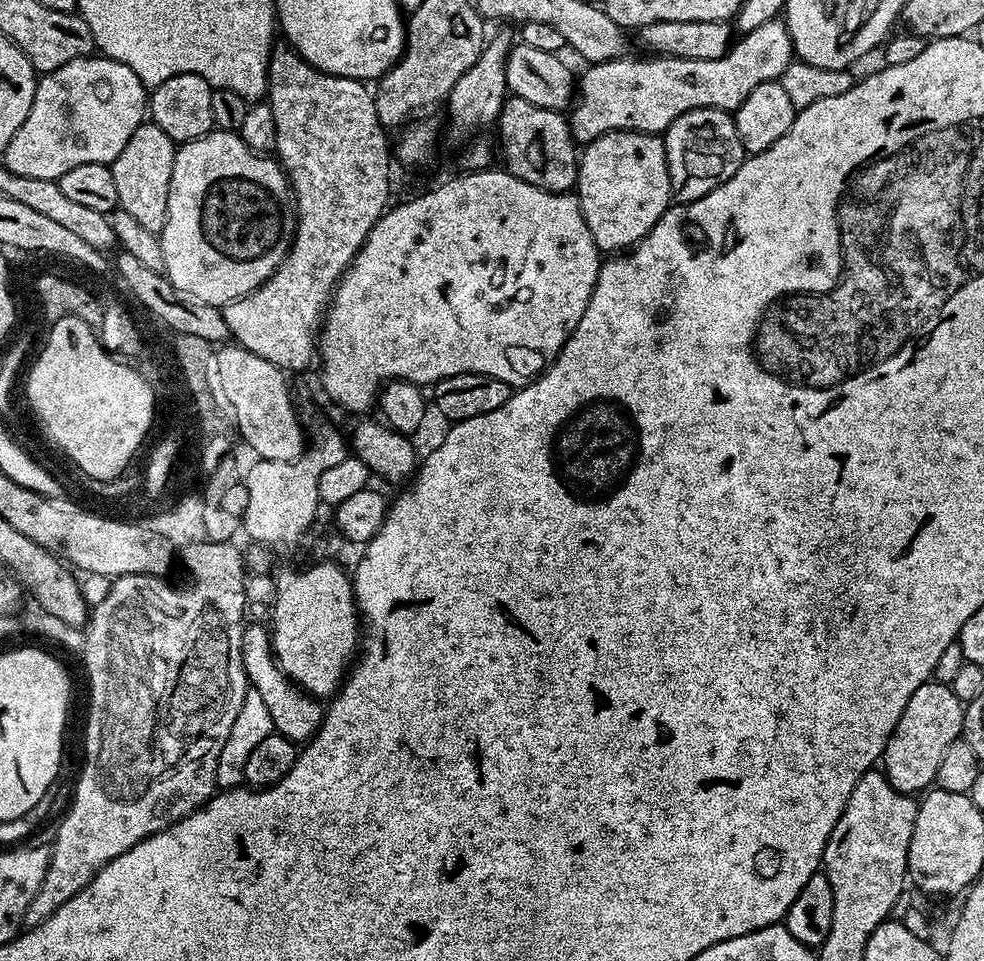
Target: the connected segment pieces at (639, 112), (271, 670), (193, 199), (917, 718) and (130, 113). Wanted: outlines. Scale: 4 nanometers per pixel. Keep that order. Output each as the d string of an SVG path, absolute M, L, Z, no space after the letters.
M777 18L758 26L758 30L743 33L722 58L687 60L673 56L656 56L652 60L607 60L601 64L588 64L584 77L579 77L578 91L570 108L572 136L577 145L586 146L607 132L651 132L663 134L682 114L695 108L723 108L735 110L746 102L750 90L762 82L779 80L786 66L793 63L792 39L783 19Z
M249 623L242 634L242 666L249 685L262 694L263 703L270 710L275 731L293 744L300 746L312 739L324 721L325 709L317 697L307 693L298 684L293 684L286 673L280 669L280 663L272 649L272 638L267 627Z
M213 130L205 134L202 138L191 140L188 144L181 144L176 149L174 158L174 170L170 174L170 194L166 202L166 222L164 229L158 234L160 245L162 246L162 258L164 259L164 275L168 282L173 284L182 294L190 294L198 302L206 302L223 306L250 294L258 286L262 286L272 277L274 270L284 261L289 248L292 246L292 238L296 234L296 210L294 207L294 197L288 182L288 177L284 175L284 169L280 167L279 159L268 154L252 152L246 142L235 132L222 132Z
M920 684L918 690L910 694L910 698L904 701L902 718L898 718L898 726L894 726L882 757L882 771L894 790L909 794L923 793L935 781L942 754L946 754L946 746L961 739L964 710L965 705L946 684Z
M103 54L74 58L66 62L66 66L58 66L58 70L45 72L37 79L32 112L26 122L18 126L18 134L10 138L2 153L3 167L14 174L22 174L22 178L46 178L59 182L66 170L74 170L74 166L82 166L86 162L111 165L118 154L122 154L126 142L130 142L130 134L145 123L149 104L149 89L144 87L130 66L109 60Z

